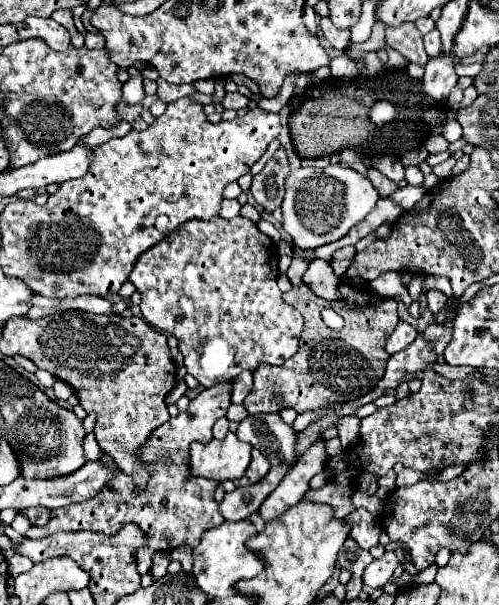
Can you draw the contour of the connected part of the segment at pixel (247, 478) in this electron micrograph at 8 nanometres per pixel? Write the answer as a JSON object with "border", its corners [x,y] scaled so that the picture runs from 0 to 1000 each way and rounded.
{"border":[[[507,742],[507,745],[503,745],[503,769],[495,772],[495,782],[491,782],[479,795],[471,795],[471,802],[475,802],[475,805],[495,805],[495,802],[507,802],[507,798],[523,795],[523,792],[535,785],[539,772],[543,772],[543,769],[535,765],[535,755],[523,752],[519,742]]]}

